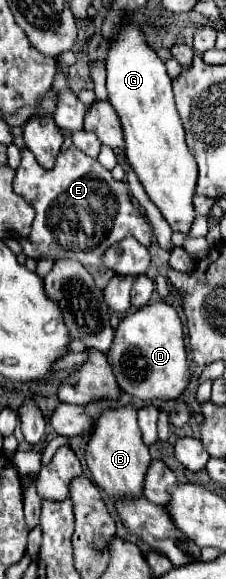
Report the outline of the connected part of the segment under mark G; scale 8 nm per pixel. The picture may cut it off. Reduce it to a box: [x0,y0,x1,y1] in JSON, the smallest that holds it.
[106,21,198,233]

